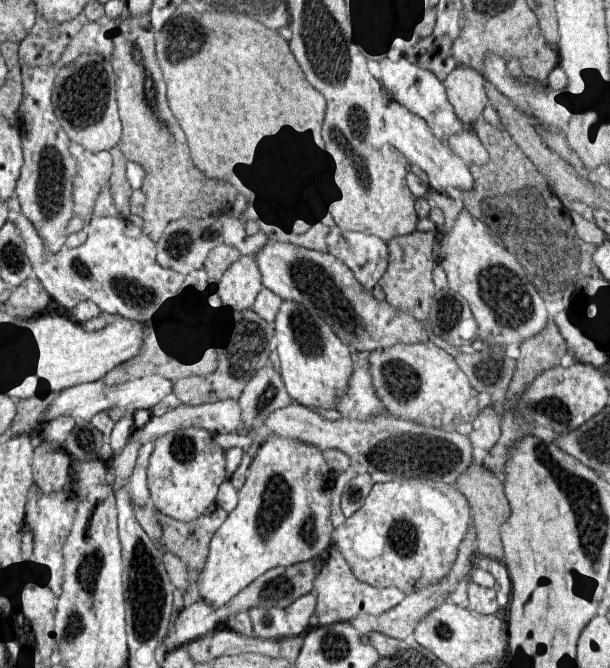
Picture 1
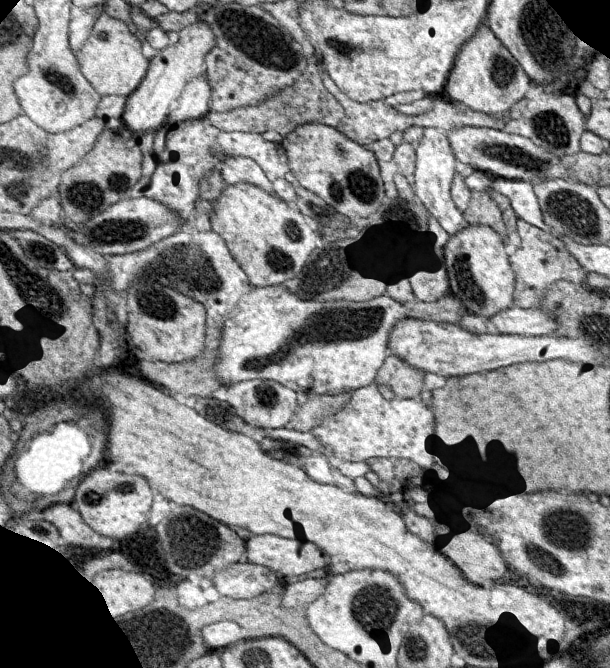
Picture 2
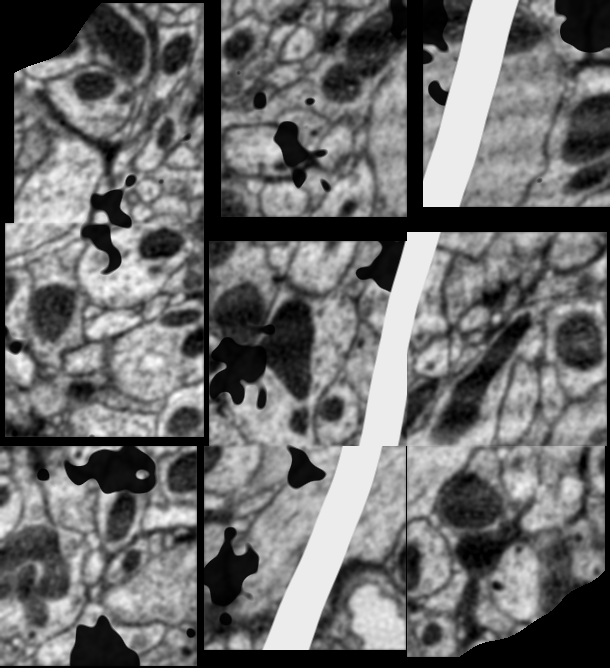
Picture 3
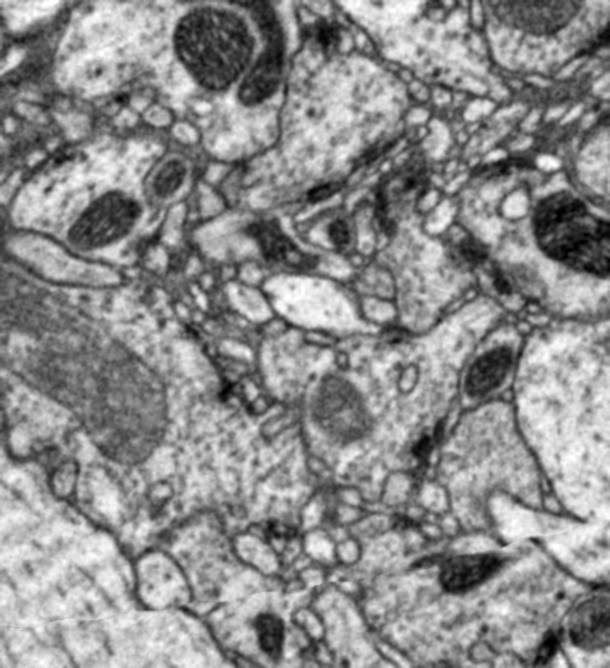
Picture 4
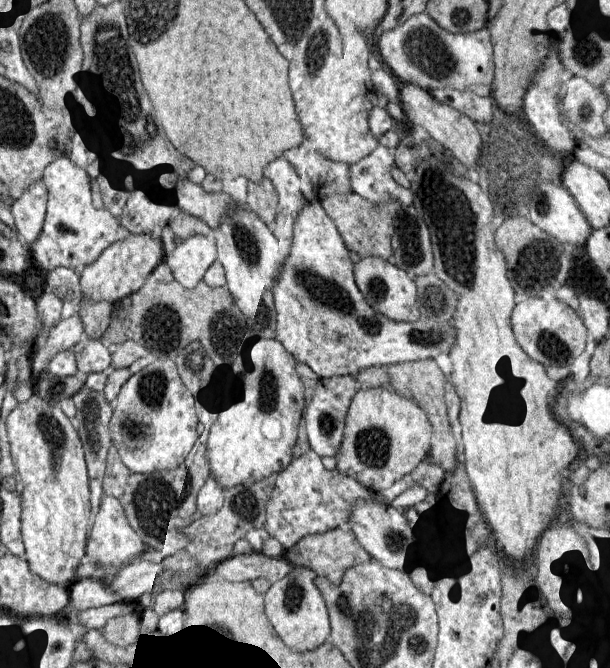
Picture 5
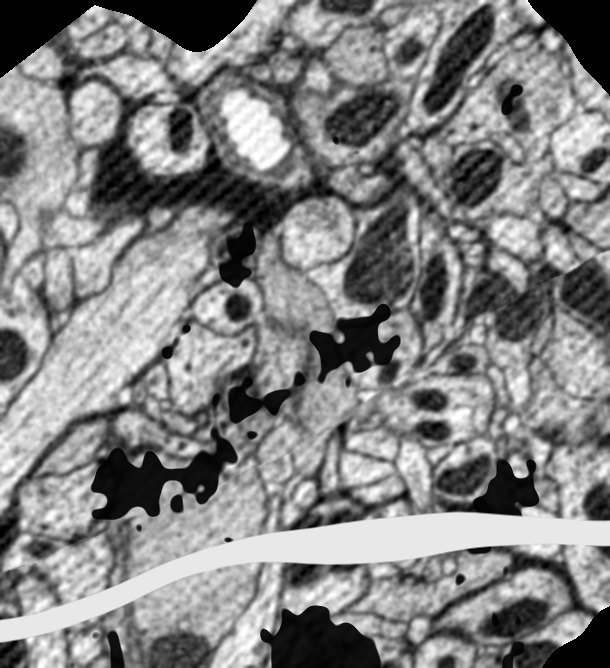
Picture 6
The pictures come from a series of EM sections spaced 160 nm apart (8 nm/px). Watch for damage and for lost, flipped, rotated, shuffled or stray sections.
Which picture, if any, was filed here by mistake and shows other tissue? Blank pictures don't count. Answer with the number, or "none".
4

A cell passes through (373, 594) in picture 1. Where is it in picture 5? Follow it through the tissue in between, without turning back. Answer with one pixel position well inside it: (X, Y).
(309, 499)

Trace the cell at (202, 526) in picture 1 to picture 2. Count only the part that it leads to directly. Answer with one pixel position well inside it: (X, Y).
(306, 101)

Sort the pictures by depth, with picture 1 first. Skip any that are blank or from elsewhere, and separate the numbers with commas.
1, 5, 3, 2, 6

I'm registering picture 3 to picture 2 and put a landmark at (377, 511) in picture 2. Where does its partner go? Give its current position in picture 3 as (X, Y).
(498, 330)

